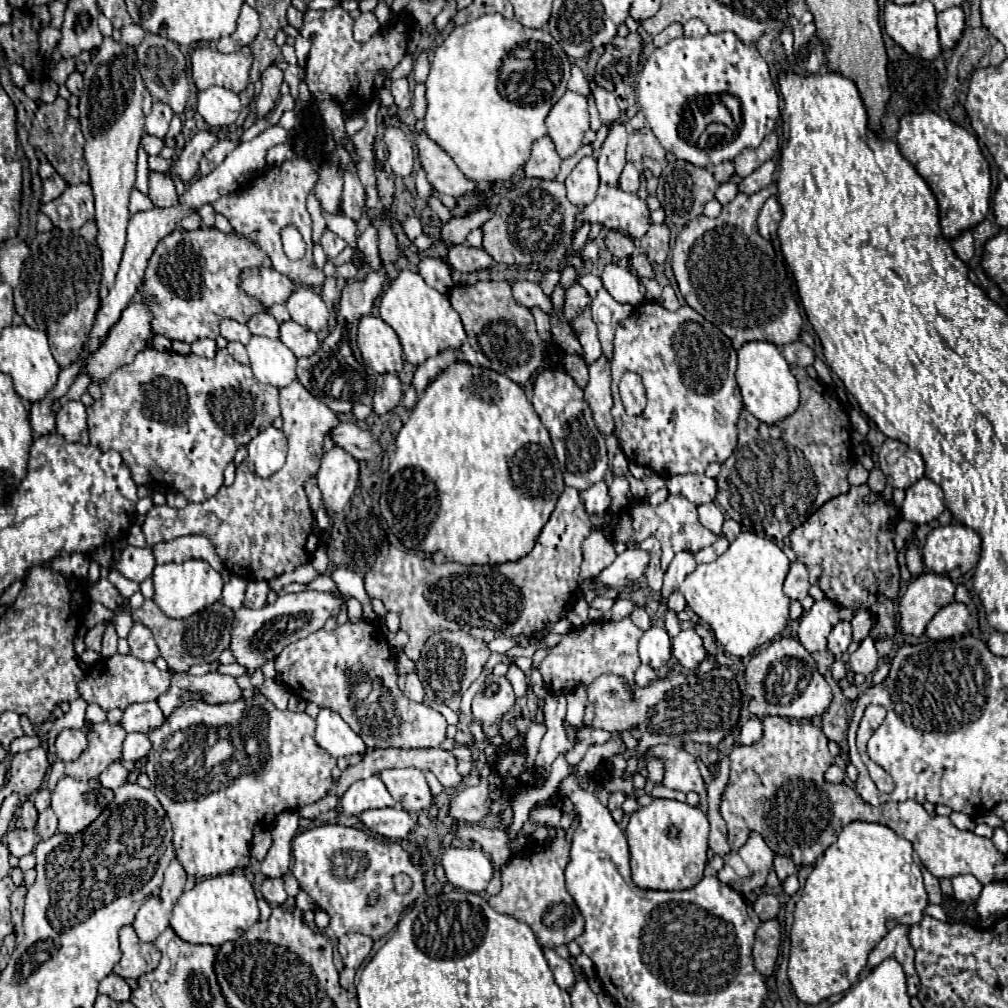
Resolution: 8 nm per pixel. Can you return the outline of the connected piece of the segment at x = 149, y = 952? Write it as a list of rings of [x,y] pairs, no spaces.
[[[133,926],[121,928],[119,942],[121,942],[123,958],[119,960],[119,964],[115,964],[113,968],[115,974],[119,974],[121,978],[139,978],[157,968],[161,960],[159,950],[153,944],[141,942]]]

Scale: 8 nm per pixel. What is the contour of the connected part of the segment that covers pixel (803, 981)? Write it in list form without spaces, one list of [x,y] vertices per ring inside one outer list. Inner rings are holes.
[[[875,822],[847,824],[837,842],[831,844],[823,858],[815,864],[805,882],[801,900],[795,906],[795,922],[791,930],[791,958],[789,980],[797,998],[805,1004],[819,1004],[833,994],[847,992],[867,964],[869,952],[879,944],[879,938],[897,924],[919,924],[927,908],[927,892],[923,876],[913,860],[913,846],[903,836],[895,834],[889,826]]]

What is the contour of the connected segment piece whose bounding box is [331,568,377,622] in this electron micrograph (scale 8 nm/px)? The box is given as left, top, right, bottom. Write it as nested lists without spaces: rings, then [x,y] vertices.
[[[337,568],[337,570],[331,574],[331,578],[333,578],[333,582],[337,584],[339,592],[343,592],[343,594],[347,594],[347,596],[353,596],[353,598],[357,598],[357,600],[361,602],[361,606],[363,606],[363,618],[365,618],[367,622],[375,622],[375,620],[377,620],[377,614],[375,614],[375,610],[373,610],[371,598],[369,598],[369,594],[367,594],[365,588],[363,588],[363,578],[361,578],[361,576],[357,576],[357,574],[351,572],[351,570],[341,570],[341,568]]]

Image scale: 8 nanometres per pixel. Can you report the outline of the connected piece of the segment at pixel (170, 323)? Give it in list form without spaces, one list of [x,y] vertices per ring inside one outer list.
[[[215,226],[197,230],[173,230],[153,250],[145,278],[131,298],[143,302],[151,312],[151,330],[155,336],[193,344],[201,338],[215,340],[223,318],[247,324],[251,316],[267,308],[241,288],[241,272],[269,264],[261,246],[239,232],[221,232]]]

